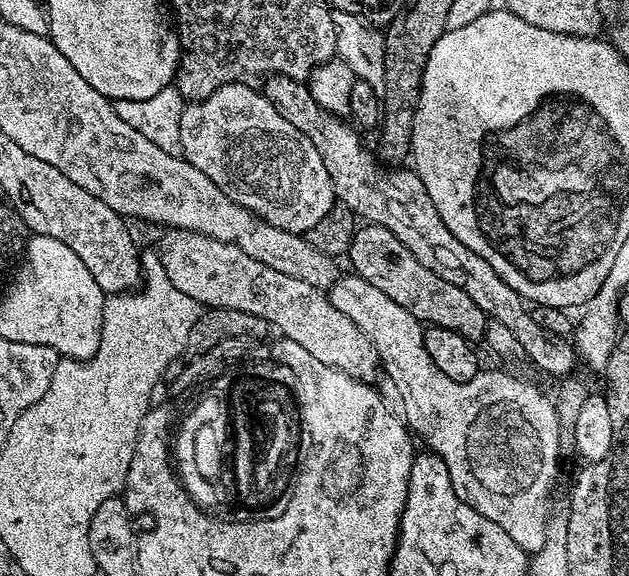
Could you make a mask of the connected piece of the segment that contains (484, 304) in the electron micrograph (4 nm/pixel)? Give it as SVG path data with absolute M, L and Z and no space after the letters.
M275 73L266 76L264 81L264 95L275 107L275 111L279 111L279 115L283 115L283 119L287 119L287 123L291 123L291 127L295 127L295 131L307 135L307 139L311 139L315 151L319 151L319 155L327 167L327 175L331 175L333 196L336 200L351 207L351 211L362 222L387 227L387 231L391 231L391 235L395 235L395 239L399 239L399 243L403 243L403 247L407 247L407 251L411 251L411 255L415 255L415 259L419 259L419 263L423 263L423 267L427 267L427 271L435 271L435 275L439 275L439 279L447 279L447 283L455 283L455 287L467 291L467 296L484 311L488 320L505 324L515 334L515 340L522 345L525 352L524 360L526 362L530 361L535 368L542 369L547 376L557 377L556 379L563 379L574 372L573 367L578 365L579 358L572 340L569 337L557 337L553 333L543 331L543 327L539 327L539 323L533 321L532 312L527 308L525 298L520 297L511 287L507 287L507 283L503 283L503 279L499 279L495 267L491 267L491 263L487 263L487 259L483 259L479 255L475 255L475 251L463 247L463 243L459 243L459 239L455 239L455 235L451 235L451 231L447 231L443 219L439 219L439 211L435 211L435 203L431 203L431 195L427 195L427 187L423 187L423 179L419 179L416 171L409 167L386 167L382 164L375 156L374 150L370 146L368 149L361 142L362 134L352 124L344 125L344 120L321 109L319 103L312 98L308 84L302 83L298 78L284 77Z

